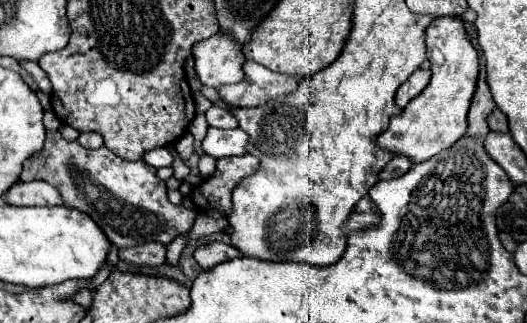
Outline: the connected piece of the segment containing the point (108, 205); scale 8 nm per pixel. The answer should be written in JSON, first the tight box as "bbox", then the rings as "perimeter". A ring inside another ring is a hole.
{"bbox":[19,131,195,249],"perimeter":[[[47,131],[43,149],[23,163],[19,179],[39,179],[59,189],[65,205],[91,215],[109,241],[121,249],[147,241],[161,241],[167,245],[177,235],[187,233],[195,221],[195,211],[169,201],[167,187],[155,175],[155,167],[145,161],[125,161],[113,155],[107,147],[99,147],[95,151],[85,149],[77,141],[73,141],[71,157],[71,143],[65,141],[59,131]]]}

